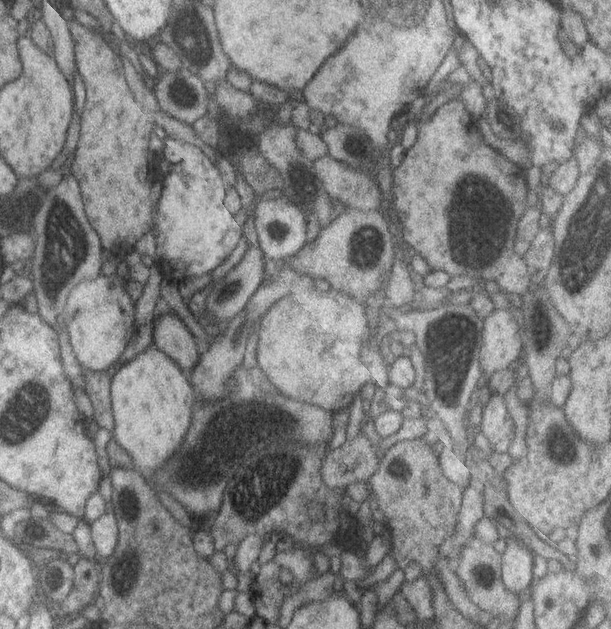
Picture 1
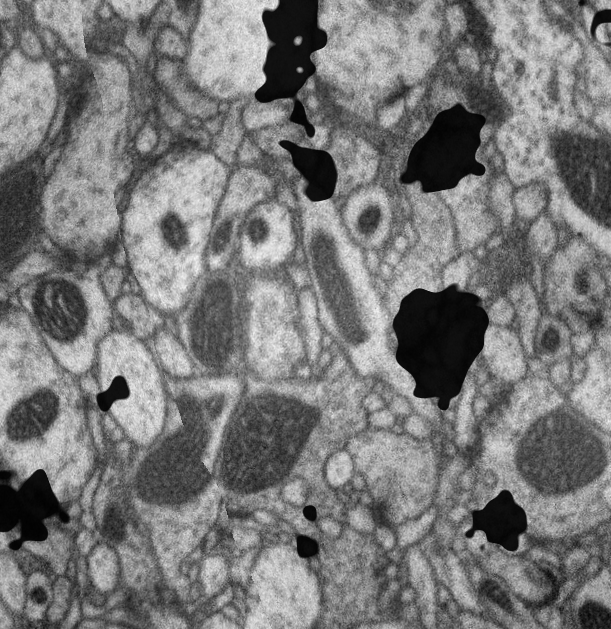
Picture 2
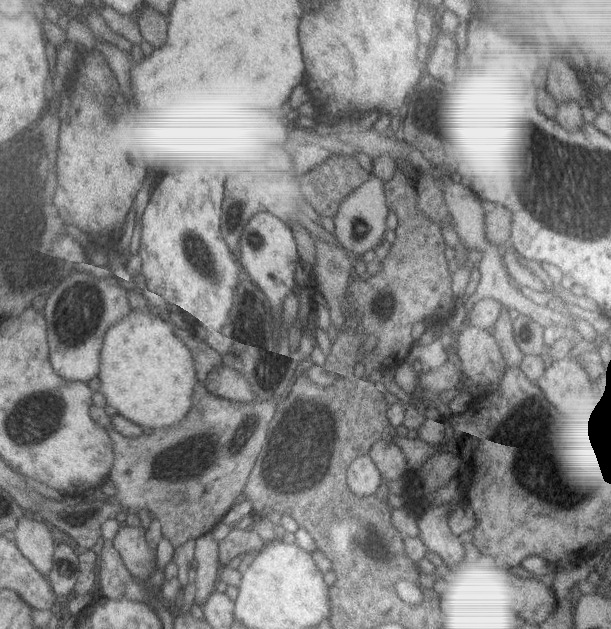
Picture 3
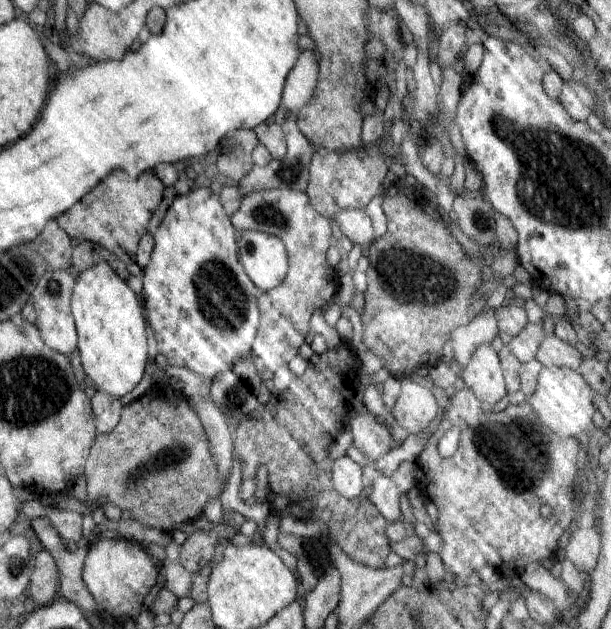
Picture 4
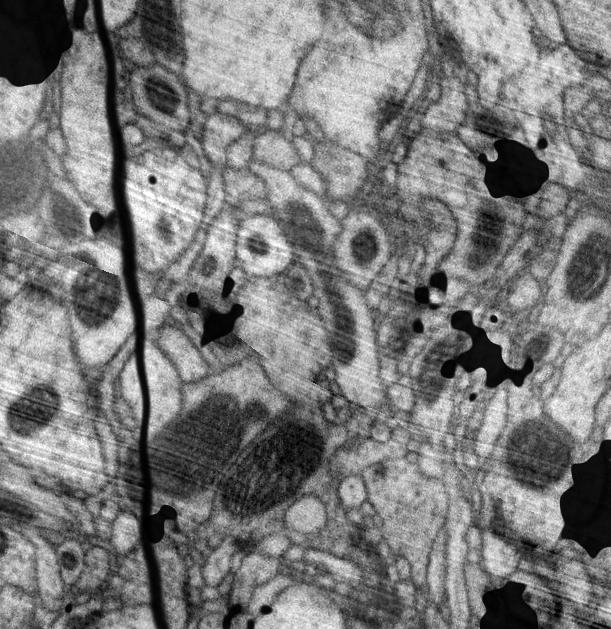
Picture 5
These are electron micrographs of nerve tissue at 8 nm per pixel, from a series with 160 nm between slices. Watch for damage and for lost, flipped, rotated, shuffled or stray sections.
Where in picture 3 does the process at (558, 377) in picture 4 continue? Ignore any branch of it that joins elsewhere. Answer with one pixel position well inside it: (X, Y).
(566, 385)

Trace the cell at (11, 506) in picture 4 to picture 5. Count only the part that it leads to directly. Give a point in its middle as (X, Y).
(50, 587)

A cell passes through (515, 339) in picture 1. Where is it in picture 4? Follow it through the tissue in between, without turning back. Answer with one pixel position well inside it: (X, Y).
(483, 376)

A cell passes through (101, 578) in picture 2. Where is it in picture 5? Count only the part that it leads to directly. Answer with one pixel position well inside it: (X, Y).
(125, 529)

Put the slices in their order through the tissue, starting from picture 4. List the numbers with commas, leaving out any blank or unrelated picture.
4, 3, 2, 5, 1

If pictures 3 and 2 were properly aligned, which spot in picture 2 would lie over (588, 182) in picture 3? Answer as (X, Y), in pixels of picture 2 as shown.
(607, 167)

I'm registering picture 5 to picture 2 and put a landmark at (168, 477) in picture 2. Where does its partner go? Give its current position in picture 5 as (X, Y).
(168, 463)

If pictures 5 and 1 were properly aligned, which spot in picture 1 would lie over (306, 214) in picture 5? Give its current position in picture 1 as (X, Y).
(315, 203)

